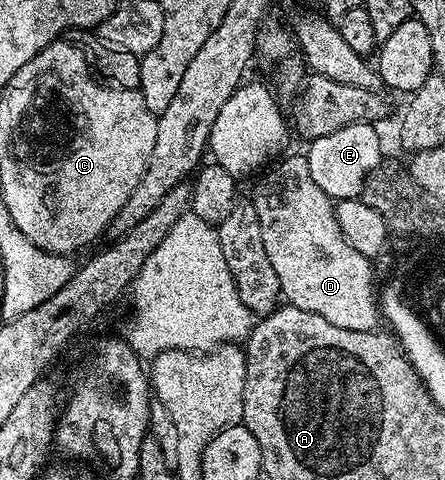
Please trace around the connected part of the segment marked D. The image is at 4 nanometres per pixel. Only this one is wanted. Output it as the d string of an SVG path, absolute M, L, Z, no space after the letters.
M301 154L284 159L270 166L256 180L258 183L254 185L251 196L253 208L255 213L259 213L263 229L263 249L267 249L267 258L275 268L275 277L279 277L284 302L291 307L307 309L307 313L319 313L319 317L331 321L331 325L339 325L339 329L378 330L379 287L376 282L373 284L374 264L367 257L363 257L359 249L351 246L347 237L343 237L334 200L327 193L323 193L323 189L319 189L315 181L311 181L308 158Z

